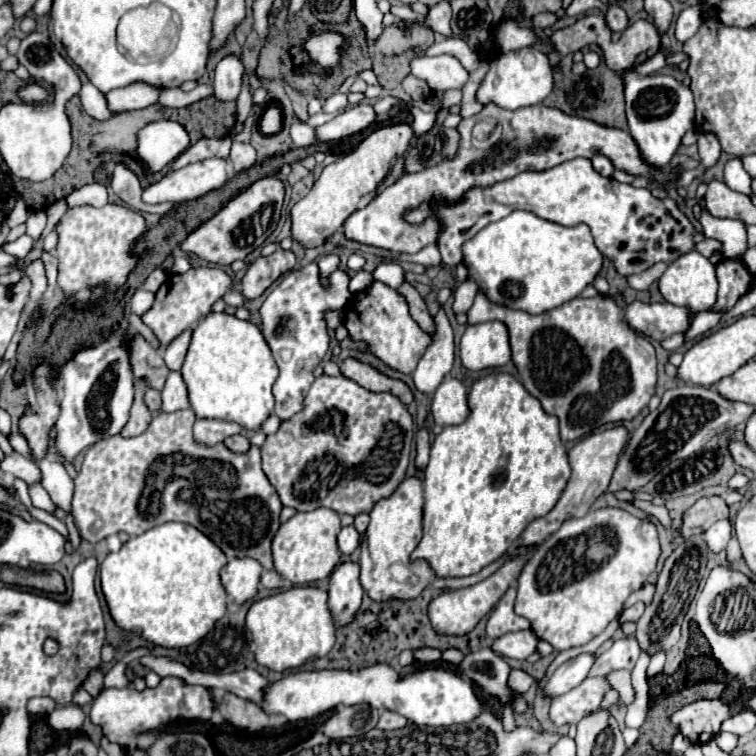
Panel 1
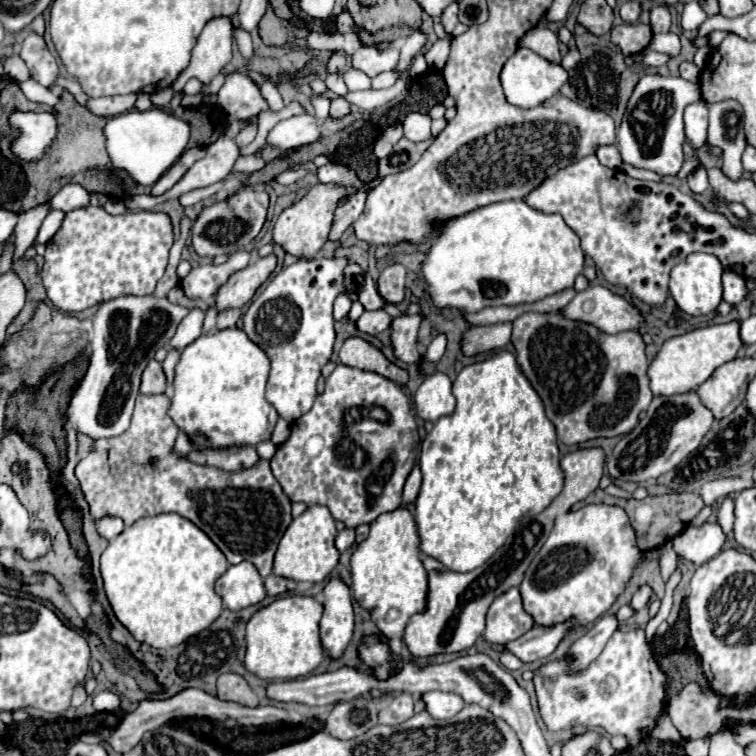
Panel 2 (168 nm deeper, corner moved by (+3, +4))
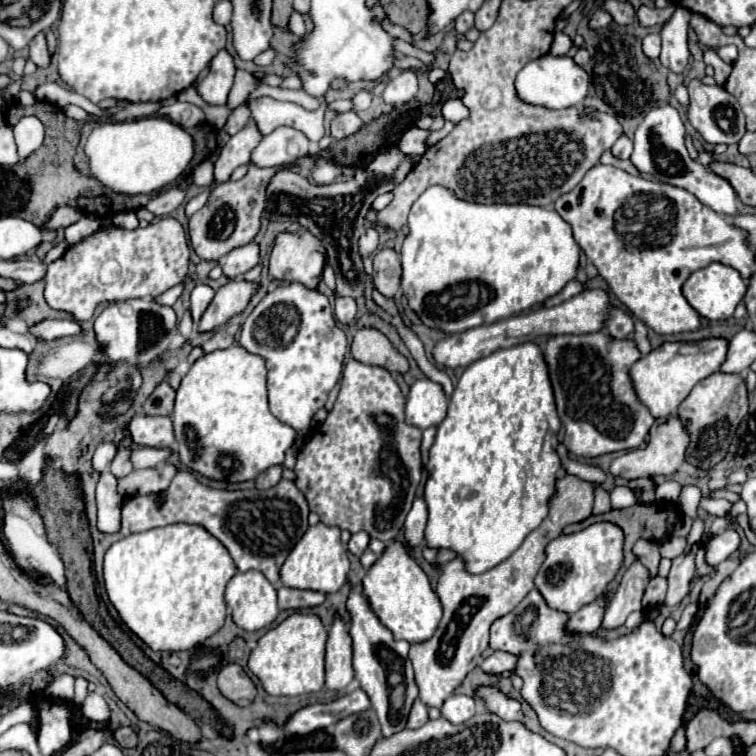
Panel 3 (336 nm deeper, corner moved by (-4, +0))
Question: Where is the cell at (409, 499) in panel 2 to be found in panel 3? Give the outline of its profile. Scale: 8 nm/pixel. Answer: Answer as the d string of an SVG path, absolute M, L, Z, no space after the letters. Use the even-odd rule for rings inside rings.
M415 497L413 507L405 519L405 541L409 547L417 547L423 541L423 529L427 523L427 505L423 497Z

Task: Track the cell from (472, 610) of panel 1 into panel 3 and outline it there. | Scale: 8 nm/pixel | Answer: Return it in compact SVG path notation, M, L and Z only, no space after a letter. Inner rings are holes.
M565 473L557 481L557 493L549 503L549 515L535 531L525 537L523 545L511 557L507 557L507 561L501 561L495 569L483 575L469 575L463 569L459 557L443 565L437 583L437 595L443 605L443 619L431 639L419 645L411 645L409 649L409 657L415 669L415 681L419 685L419 699L427 707L441 707L443 701L453 693L453 689L465 679L465 675L479 665L479 661L483 659L481 653L489 647L491 623L497 617L513 611L515 605L533 589L533 581L543 565L545 547L551 539L561 535L565 525L583 521L591 515L593 495L595 483Z

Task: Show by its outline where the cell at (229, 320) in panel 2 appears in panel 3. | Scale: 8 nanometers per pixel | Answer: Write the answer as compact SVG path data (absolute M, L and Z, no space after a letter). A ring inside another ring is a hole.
M233 321L221 325L221 327L215 331L215 335L213 335L209 341L203 343L205 353L215 351L215 349L225 349L225 347L233 345L233 343L235 343L235 335L237 335L237 331L239 331L239 325L233 323Z

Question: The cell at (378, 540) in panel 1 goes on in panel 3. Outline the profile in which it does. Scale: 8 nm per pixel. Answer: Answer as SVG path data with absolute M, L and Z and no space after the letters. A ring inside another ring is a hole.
M391 541L383 555L367 569L363 577L363 593L371 601L371 609L383 625L393 633L395 639L405 639L409 643L421 643L429 639L441 621L441 603L433 591L427 573L411 557L403 541Z

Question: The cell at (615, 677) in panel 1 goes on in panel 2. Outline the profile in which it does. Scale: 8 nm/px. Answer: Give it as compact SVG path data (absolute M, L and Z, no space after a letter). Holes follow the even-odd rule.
M668 715L660 717L656 729L654 729L650 735L652 735L654 739L668 739L668 741L674 741L674 743L684 743L682 735L676 731L676 727L672 725L672 721L670 721Z

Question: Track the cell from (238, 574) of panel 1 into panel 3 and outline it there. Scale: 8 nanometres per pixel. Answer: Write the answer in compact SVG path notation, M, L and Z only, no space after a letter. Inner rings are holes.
M245 571L245 573L235 573L235 577L229 581L227 589L225 589L225 601L231 607L231 617L233 621L245 629L245 631L255 631L261 629L269 623L275 621L275 617L279 615L279 607L277 607L277 591L275 587L263 577L263 573L259 571Z

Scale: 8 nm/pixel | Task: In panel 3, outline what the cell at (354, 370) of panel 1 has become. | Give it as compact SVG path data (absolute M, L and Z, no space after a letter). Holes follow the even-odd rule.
M359 329L351 343L351 355L355 361L365 365L377 365L393 373L407 373L407 359L393 349L389 339L375 329Z

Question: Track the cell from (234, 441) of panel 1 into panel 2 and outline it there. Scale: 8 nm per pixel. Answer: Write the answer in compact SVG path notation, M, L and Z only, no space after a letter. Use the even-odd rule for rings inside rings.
M228 449L228 453L220 453L220 451L204 451L204 453L188 453L188 457L200 465L210 465L222 471L244 471L256 465L256 461L260 459L256 449Z

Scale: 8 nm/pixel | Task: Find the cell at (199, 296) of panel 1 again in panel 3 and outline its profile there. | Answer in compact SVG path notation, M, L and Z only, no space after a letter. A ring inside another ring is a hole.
M257 243L243 245L239 249L233 249L225 255L225 269L223 275L227 279L237 279L245 275L249 269L253 269L259 263L259 247Z

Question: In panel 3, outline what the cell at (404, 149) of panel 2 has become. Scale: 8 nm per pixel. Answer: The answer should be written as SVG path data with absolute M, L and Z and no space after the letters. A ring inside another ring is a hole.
M395 147L387 153L379 153L379 157L371 161L371 165L357 169L357 175L353 179L341 183L315 185L297 173L277 171L267 187L267 209L271 213L271 221L295 221L315 233L323 241L323 247L327 249L327 259L335 269L337 295L359 297L363 295L363 289L359 283L355 285L353 281L367 281L367 273L357 253L357 241L365 231L365 213L377 195L387 193L395 185L399 185L411 169L413 157Z

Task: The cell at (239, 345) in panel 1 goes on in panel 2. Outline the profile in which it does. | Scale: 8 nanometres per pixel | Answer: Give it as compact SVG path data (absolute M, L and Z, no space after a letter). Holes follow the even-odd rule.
M232 327L202 335L180 355L168 415L198 451L256 447L272 437L278 421L276 409L264 399L268 373L270 361L266 353L248 341L242 329Z

